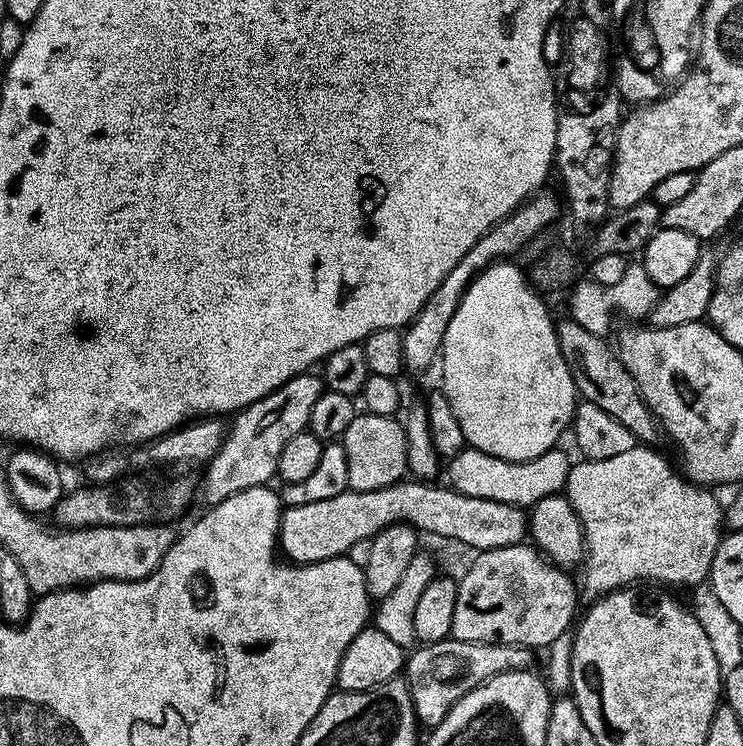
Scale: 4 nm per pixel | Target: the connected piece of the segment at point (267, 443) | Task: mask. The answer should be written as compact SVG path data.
M315 371L299 372L297 376L290 378L290 382L266 394L266 398L235 413L233 420L236 421L232 428L230 424L227 429L223 444L203 469L205 505L221 504L235 492L267 485L271 481L268 479L278 473L278 458L282 454L282 446L286 446L286 442L290 442L294 434L307 429L310 410L325 390L323 379Z

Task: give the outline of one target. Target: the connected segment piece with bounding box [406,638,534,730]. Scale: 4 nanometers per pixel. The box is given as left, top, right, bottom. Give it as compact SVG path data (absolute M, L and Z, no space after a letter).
M449 638L433 644L420 644L406 660L406 679L412 689L412 702L416 705L419 719L433 729L446 718L450 706L458 698L474 690L484 680L508 672L511 668L527 669L534 655L533 649L519 644L495 644L481 640Z

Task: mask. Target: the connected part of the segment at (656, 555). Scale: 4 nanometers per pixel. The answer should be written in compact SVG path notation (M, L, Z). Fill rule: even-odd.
M636 444L630 450L610 456L606 459L581 459L576 461L569 467L567 482L564 487L564 494L572 504L576 515L579 517L581 527L584 529L586 560L588 556L588 568L582 586L582 596L585 601L591 602L599 599L608 592L615 592L619 588L627 587L631 583L639 580L651 580L662 584L670 582L672 584L698 584L703 579L709 577L712 569L713 556L716 553L717 546L722 539L722 531L720 532L724 522L724 510L722 504L719 504L717 498L711 493L713 492L705 485L696 485L693 481L686 479L678 470L674 470L673 466L658 452L655 447L649 445Z

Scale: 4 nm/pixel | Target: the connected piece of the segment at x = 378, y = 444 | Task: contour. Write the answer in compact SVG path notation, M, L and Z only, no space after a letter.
M364 410L346 426L342 443L346 450L346 462L350 462L349 489L365 492L385 488L405 479L408 466L408 433L396 416L383 416Z

